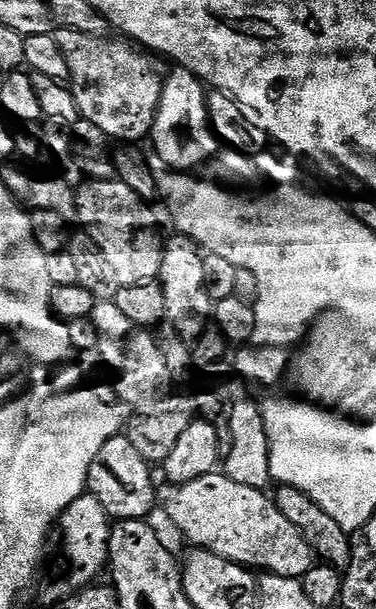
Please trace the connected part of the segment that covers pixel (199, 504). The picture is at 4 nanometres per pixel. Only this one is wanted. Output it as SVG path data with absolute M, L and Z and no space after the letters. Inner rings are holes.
M211 474L196 478L195 481L190 481L187 484L176 484L173 486L166 486L160 492L160 504L166 507L166 516L187 536L191 541L189 542L193 547L206 548L212 554L216 554L225 560L231 560L237 564L241 564L251 570L259 570L266 574L273 574L276 576L292 576L295 578L305 577L305 572L309 573L316 563L316 557L312 549L308 546L308 542L304 538L304 534L300 534L300 530L296 530L296 526L292 526L292 522L288 522L288 518L284 518L284 514L280 514L280 510L274 505L273 499L263 489L253 488L252 486L240 486L240 482L232 482L232 478L228 478L225 474Z

